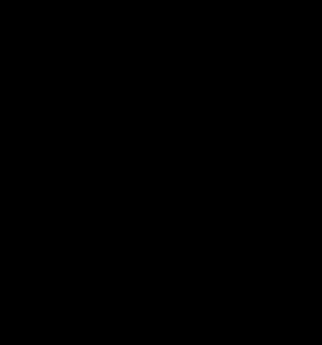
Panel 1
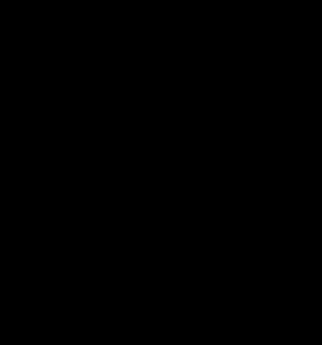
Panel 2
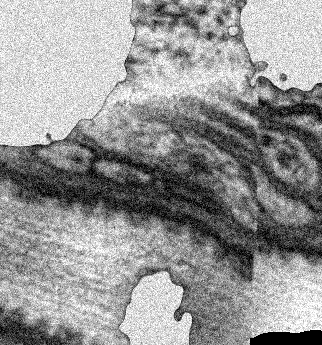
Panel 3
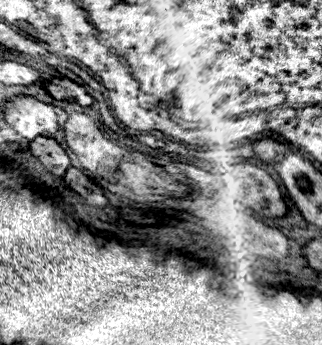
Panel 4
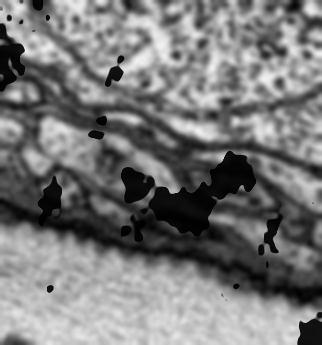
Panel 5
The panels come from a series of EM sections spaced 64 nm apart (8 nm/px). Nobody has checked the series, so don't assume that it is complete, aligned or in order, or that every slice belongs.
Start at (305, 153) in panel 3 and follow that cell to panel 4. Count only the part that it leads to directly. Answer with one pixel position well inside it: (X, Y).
(249, 185)

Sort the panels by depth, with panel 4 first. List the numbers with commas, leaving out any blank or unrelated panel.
4, 3, 5

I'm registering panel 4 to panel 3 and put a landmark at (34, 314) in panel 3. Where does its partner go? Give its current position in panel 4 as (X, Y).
(9, 335)

